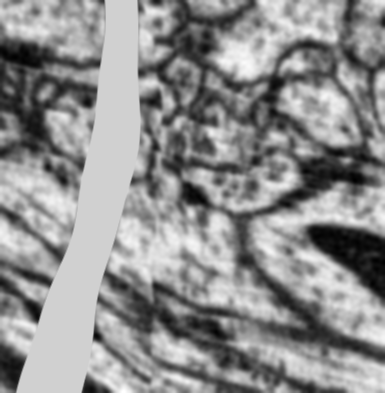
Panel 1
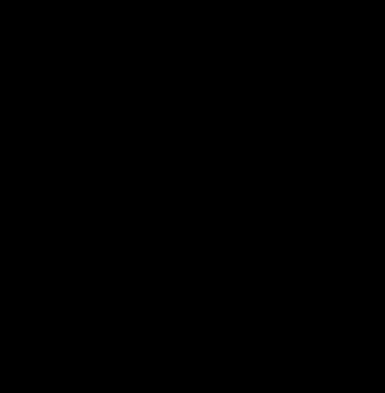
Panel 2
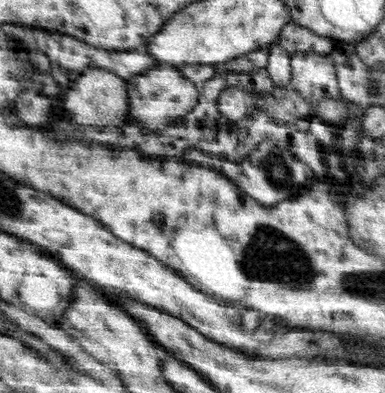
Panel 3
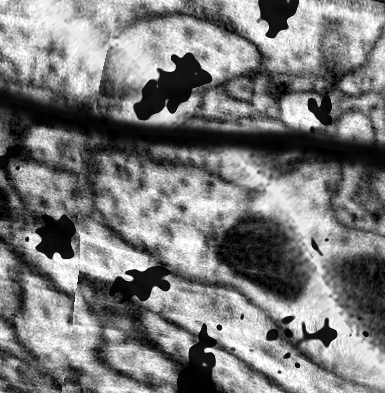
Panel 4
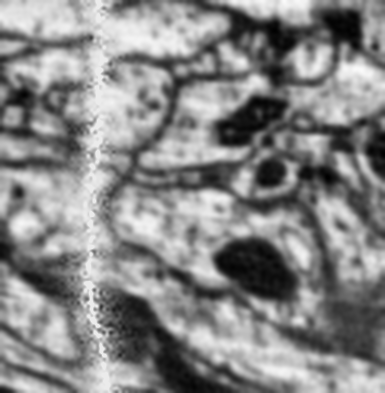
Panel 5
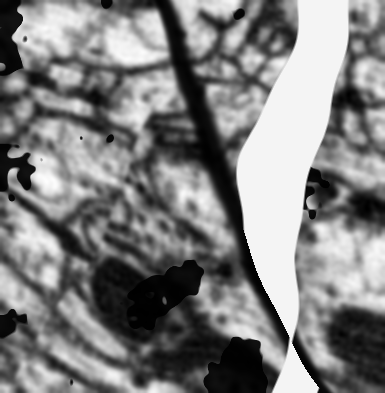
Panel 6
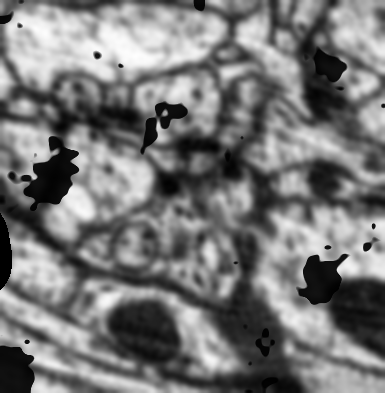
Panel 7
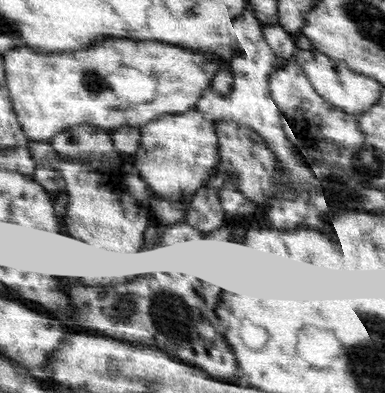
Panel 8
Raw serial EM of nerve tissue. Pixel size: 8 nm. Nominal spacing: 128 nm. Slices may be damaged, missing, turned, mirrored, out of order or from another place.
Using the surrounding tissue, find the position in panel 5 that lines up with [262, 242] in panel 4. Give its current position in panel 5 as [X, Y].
[262, 254]

